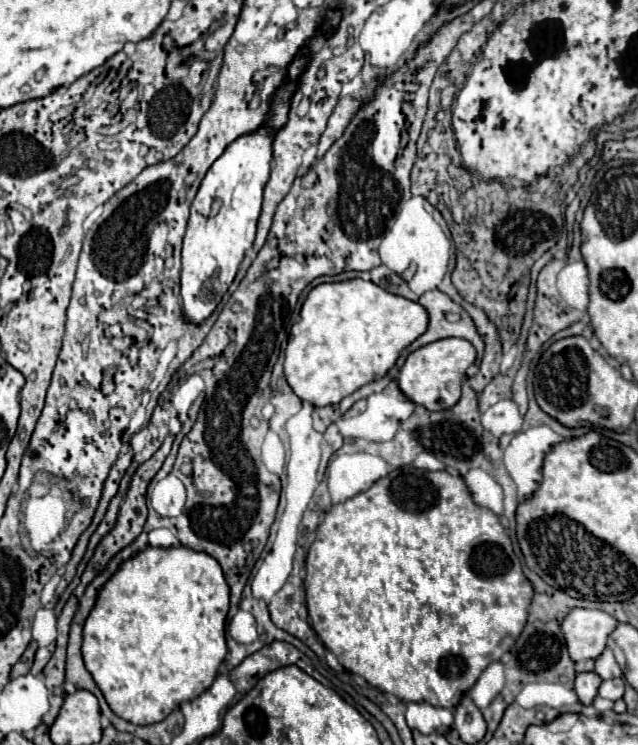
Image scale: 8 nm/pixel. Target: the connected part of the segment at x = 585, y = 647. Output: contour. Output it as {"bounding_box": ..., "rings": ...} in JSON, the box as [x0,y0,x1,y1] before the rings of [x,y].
{"bounding_box":[561,609,619,661],"rings":[[[573,609],[561,623],[573,661],[597,659],[607,647],[607,635],[619,621],[599,609]]]}

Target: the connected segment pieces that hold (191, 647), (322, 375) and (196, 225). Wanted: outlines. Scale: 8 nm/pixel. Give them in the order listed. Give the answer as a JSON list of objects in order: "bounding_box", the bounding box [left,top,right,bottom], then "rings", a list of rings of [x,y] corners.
[{"bounding_box":[81,547,229,725],"rings":[[[147,547],[125,561],[99,591],[99,599],[83,627],[81,651],[85,667],[115,715],[135,725],[159,723],[159,719],[165,719],[183,701],[191,701],[207,691],[215,681],[229,651],[225,641],[227,613],[229,585],[213,557],[189,547]]]},{"bounding_box":[285,279,427,407],"rings":[[[363,279],[343,283],[323,283],[307,295],[299,321],[291,327],[289,343],[285,349],[285,377],[295,395],[315,407],[339,403],[359,387],[381,379],[397,363],[403,349],[407,349],[419,335],[427,331],[427,311],[419,303],[391,295],[379,285]]]},{"bounding_box":[181,49,307,325],"rings":[[[303,49],[301,59],[297,59],[291,67],[289,67],[289,81],[277,91],[273,103],[271,103],[271,119],[265,127],[261,127],[259,131],[251,133],[251,135],[243,135],[239,139],[235,139],[225,153],[211,165],[211,169],[207,171],[205,179],[201,181],[199,193],[193,199],[191,205],[191,217],[187,223],[187,233],[183,239],[183,267],[181,267],[181,299],[183,299],[183,319],[187,323],[195,323],[201,325],[219,305],[221,297],[227,293],[229,285],[235,279],[235,273],[243,261],[243,255],[247,249],[251,249],[253,239],[255,239],[255,229],[257,229],[257,219],[261,213],[261,199],[263,199],[263,187],[269,179],[269,163],[267,157],[271,157],[271,141],[273,141],[273,133],[283,127],[287,123],[287,111],[289,111],[289,97],[295,89],[295,81],[299,77],[299,73],[305,69],[305,57],[307,57],[307,49]]]}]

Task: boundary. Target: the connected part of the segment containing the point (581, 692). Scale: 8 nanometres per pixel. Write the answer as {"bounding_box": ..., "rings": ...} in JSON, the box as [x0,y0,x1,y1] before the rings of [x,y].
{"bounding_box":[575,673,601,705],"rings":[[[579,673],[575,679],[575,691],[579,695],[579,701],[583,705],[591,705],[593,699],[597,697],[599,685],[601,685],[601,677],[597,673]]]}

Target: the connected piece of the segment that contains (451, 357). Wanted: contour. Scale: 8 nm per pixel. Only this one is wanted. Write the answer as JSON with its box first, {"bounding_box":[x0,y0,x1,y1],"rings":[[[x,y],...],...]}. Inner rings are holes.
{"bounding_box":[397,339,477,411],"rings":[[[441,339],[439,343],[429,343],[413,353],[409,353],[401,375],[397,379],[399,389],[417,405],[423,405],[429,411],[445,411],[451,409],[461,397],[461,383],[465,379],[465,371],[475,363],[477,351],[467,343],[467,339]]]}

